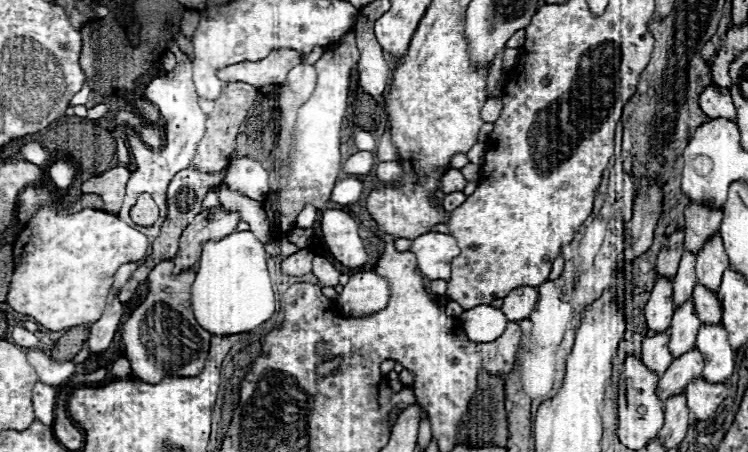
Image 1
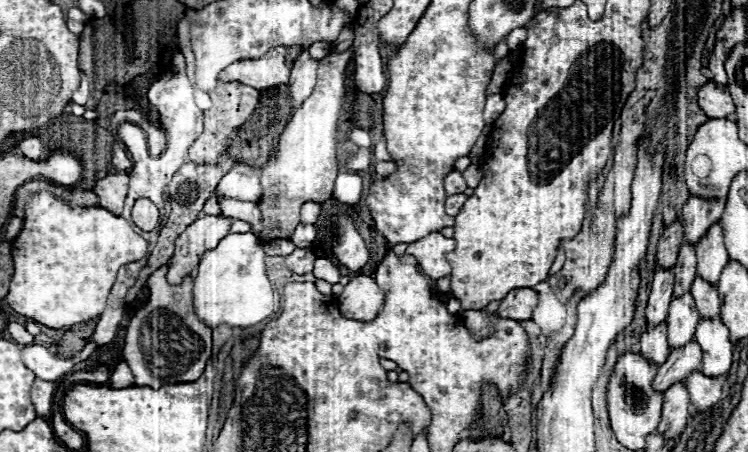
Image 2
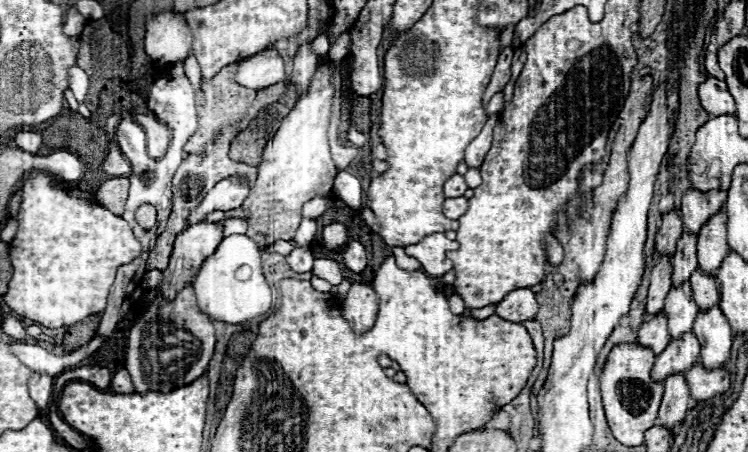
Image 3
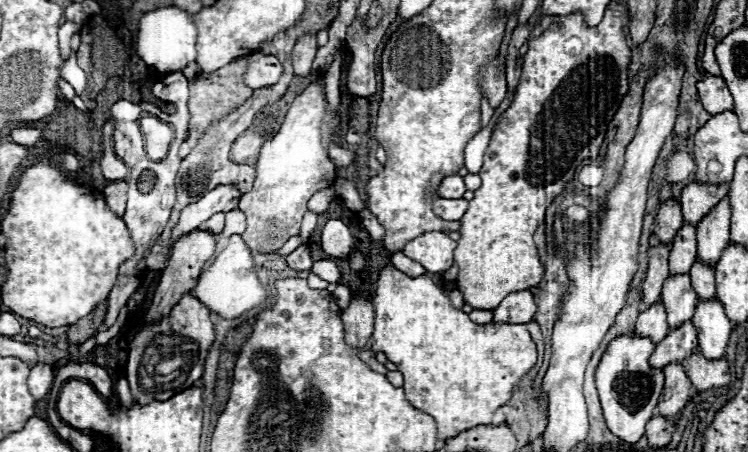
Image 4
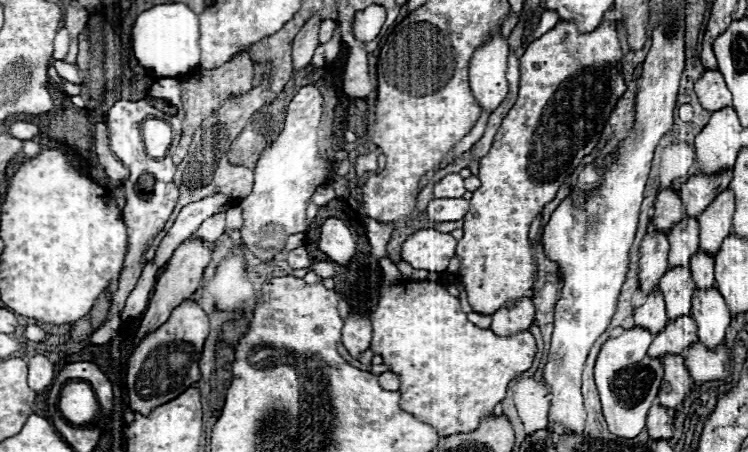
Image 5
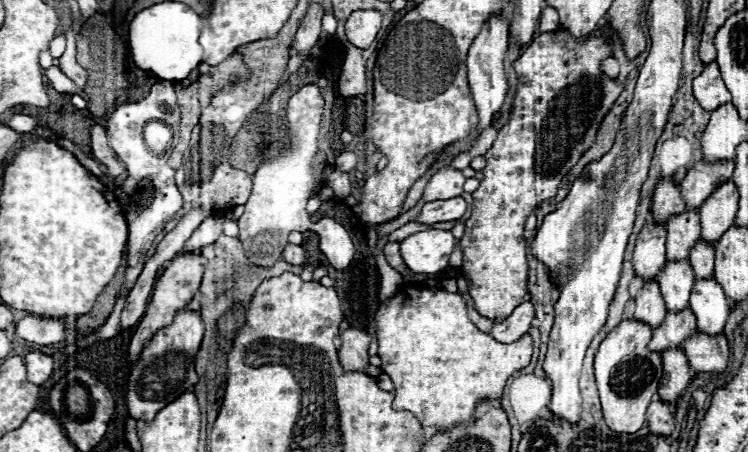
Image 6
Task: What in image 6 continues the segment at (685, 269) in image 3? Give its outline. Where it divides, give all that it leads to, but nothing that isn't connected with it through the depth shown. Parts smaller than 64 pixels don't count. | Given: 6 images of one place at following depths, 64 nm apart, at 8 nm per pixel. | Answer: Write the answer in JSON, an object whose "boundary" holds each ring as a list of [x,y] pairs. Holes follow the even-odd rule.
{"boundary":[[[684,210],[682,214],[670,216],[666,222],[668,260],[684,260],[690,254],[690,248],[700,240],[700,214],[698,210]]]}

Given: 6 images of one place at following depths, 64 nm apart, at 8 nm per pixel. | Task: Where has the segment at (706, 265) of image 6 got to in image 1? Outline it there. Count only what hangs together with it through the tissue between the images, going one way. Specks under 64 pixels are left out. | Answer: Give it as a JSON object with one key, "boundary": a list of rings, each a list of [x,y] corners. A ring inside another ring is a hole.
{"boundary":[[[700,282],[694,286],[694,308],[698,318],[702,320],[702,324],[720,324],[722,320],[722,310],[720,310],[720,300],[714,292],[708,292],[708,288],[704,288]]]}

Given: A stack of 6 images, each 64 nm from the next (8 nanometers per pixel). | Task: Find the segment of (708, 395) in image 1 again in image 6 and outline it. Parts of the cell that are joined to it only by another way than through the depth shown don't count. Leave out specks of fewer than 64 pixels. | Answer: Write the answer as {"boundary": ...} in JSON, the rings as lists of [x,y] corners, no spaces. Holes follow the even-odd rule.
{"boundary":[[[696,332],[696,336],[688,336],[688,344],[684,344],[682,350],[696,372],[724,372],[730,358],[728,340],[724,334],[704,336],[704,332]]]}

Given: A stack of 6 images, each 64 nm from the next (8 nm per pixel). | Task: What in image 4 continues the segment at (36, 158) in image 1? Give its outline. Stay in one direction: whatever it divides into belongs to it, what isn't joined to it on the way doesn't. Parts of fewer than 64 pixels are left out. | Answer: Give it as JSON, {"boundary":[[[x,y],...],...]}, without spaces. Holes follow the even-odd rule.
{"boundary":[[[14,128],[10,138],[22,146],[34,146],[40,140],[40,130],[36,130],[36,128]]]}

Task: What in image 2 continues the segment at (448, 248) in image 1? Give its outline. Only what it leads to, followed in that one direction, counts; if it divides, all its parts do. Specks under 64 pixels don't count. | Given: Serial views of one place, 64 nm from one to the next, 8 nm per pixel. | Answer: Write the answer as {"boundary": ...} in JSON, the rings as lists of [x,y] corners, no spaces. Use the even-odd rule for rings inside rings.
{"boundary":[[[432,232],[426,238],[408,244],[406,254],[416,256],[420,270],[426,276],[438,280],[438,278],[450,274],[452,266],[450,266],[446,254],[452,252],[454,248],[456,248],[456,240],[454,238],[446,238],[440,232]]]}

